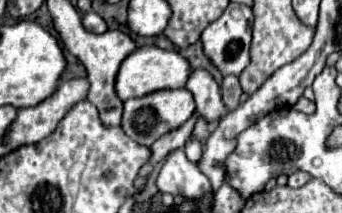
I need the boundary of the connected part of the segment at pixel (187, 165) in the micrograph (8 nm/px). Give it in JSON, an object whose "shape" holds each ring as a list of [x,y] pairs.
{"shape":[[[178,148],[164,160],[164,166],[158,174],[160,192],[170,192],[172,196],[186,196],[188,193],[207,193],[210,180],[198,170],[194,162],[184,156],[184,150]]]}

